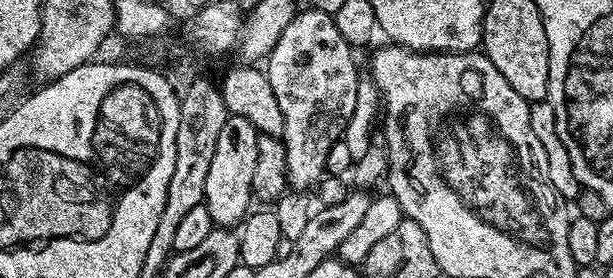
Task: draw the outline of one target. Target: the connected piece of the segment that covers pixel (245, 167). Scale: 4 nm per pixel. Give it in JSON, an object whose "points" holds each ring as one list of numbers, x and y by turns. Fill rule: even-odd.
{"points":[[229,115,223,124,223,131,215,144,215,155,208,168,204,205,211,211,211,219,217,227,237,227,250,212,249,201,254,200,253,176,255,159,259,155,257,138,259,134,253,124,242,117]]}

